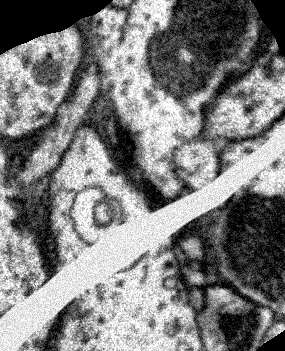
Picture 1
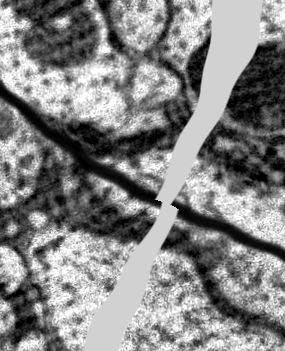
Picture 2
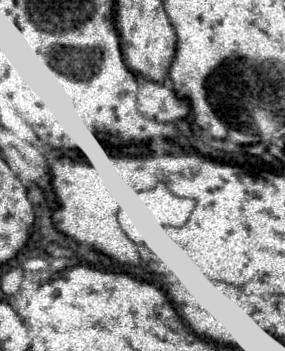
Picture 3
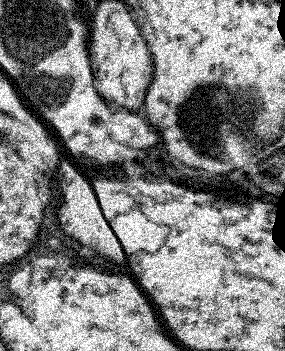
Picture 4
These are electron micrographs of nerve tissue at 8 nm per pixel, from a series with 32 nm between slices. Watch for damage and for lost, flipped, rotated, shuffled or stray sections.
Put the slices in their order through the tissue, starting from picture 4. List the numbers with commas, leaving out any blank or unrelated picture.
4, 3, 2, 1

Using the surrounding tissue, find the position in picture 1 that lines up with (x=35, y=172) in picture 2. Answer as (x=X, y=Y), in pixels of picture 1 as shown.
(x=31, y=126)

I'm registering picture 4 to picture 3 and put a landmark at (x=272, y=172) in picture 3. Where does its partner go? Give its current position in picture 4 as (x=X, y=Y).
(x=247, y=198)

